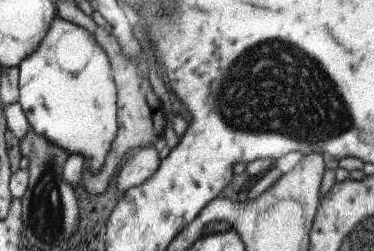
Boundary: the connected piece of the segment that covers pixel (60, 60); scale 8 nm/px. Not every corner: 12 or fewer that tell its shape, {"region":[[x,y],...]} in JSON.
{"region":[[61,16],[18,86],[30,126],[95,175],[118,130],[111,62]]}

